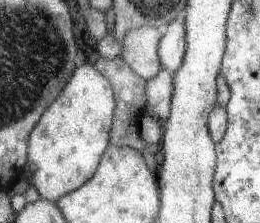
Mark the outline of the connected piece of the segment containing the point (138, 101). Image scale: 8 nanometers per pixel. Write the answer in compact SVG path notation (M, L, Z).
M100 56L93 65L104 76L107 76L108 80L111 80L112 86L115 88L117 105L111 128L111 144L119 147L132 147L140 152L142 150L153 154L158 152L158 146L149 146L141 135L141 120L146 113L148 80L142 78L122 57L109 59L108 57Z

